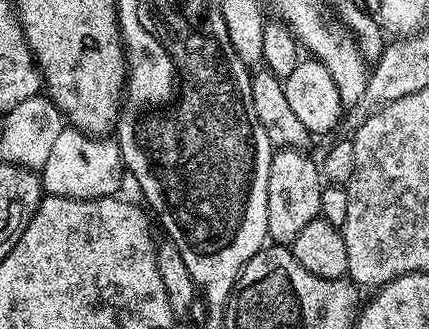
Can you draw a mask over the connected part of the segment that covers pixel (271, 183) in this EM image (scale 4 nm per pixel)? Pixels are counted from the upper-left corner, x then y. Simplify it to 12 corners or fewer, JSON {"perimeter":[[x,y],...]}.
{"perimeter":[[277,149],[267,175],[270,242],[292,246],[321,216],[318,162]]}

